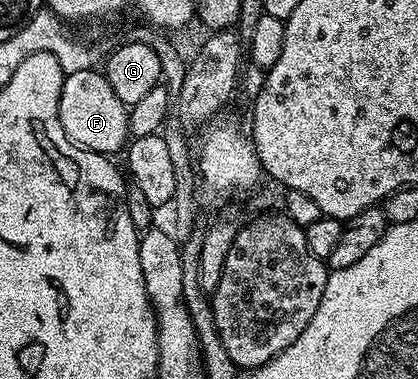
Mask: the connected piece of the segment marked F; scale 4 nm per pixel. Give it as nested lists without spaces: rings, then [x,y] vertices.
[[[94,68],[64,75],[59,99],[59,117],[65,134],[79,148],[104,154],[122,153],[129,140],[128,105],[113,94],[106,75]]]

